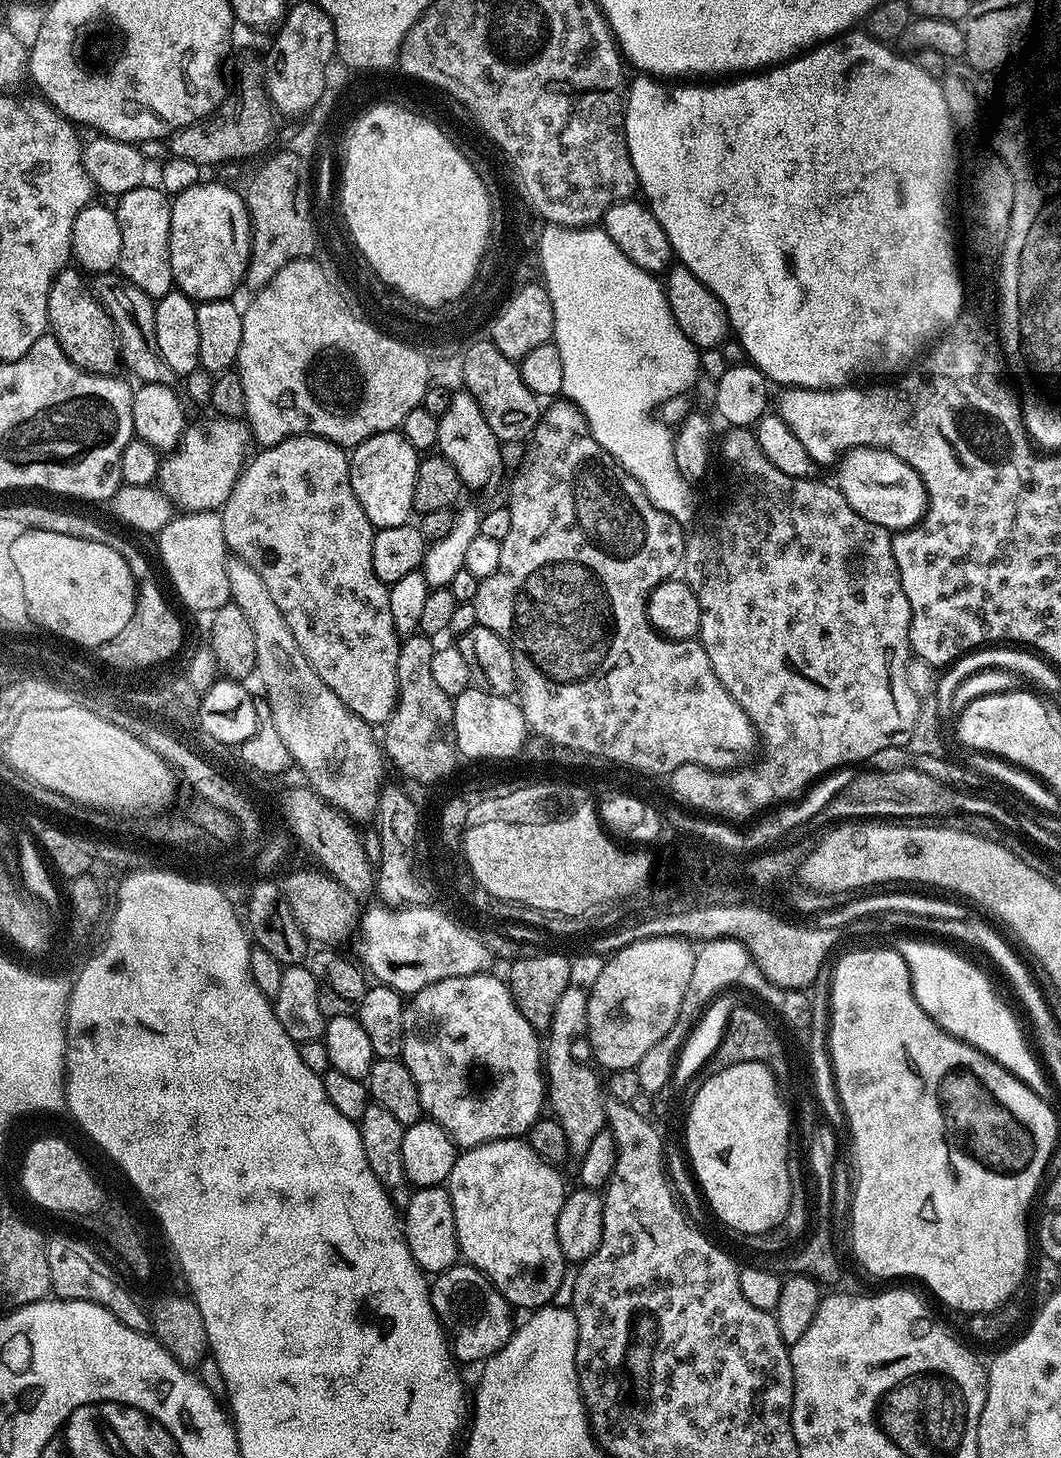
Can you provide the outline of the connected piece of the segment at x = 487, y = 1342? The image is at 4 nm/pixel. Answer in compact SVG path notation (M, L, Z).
M457 1262L431 1281L432 1305L441 1325L450 1333L450 1347L457 1359L468 1364L489 1360L494 1353L502 1350L512 1337L513 1305L490 1283L483 1272L467 1262Z

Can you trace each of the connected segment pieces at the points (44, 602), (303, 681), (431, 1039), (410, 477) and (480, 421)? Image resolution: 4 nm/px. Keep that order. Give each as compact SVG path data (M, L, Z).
M36 532L32 536L24 536L24 540L16 540L12 556L16 556L16 568L20 568L24 592L28 592L30 616L38 616L47 628L56 628L56 633L72 636L74 641L96 644L97 640L103 640L103 636L114 638L112 632L122 630L122 626L130 622L136 609L138 581L130 574L130 566L126 566L118 550L110 550L110 546L105 544L84 544L84 540Z
M235 558L228 560L226 572L230 580L231 603L246 614L250 621L251 628L254 629L254 646L258 653L256 659L255 675L260 676L264 683L264 696L268 699L268 708L272 711L270 723L274 730L278 730L278 735L286 745L286 750L290 750L292 763L305 776L307 787L311 788L328 804L334 805L339 812L343 812L349 820L361 822L360 820L372 820L377 809L382 803L382 789L384 784L384 764L386 768L386 757L382 751L381 741L374 733L373 725L367 724L358 714L354 714L318 678L318 674L306 662L298 642L294 642L294 634L290 634L290 626L286 626L286 618L282 618L282 610L278 610L278 605L274 598L270 598L270 590L266 590L266 582L262 582L259 574L253 570L244 560Z
M492 975L459 976L428 984L422 990L411 993L404 1010L404 1050L402 1053L404 1064L410 1070L410 1074L414 1074L414 1082L418 1086L418 1094L422 1098L425 1113L437 1124L441 1124L452 1137L452 1141L464 1150L477 1148L478 1145L491 1140L511 1140L523 1137L528 1127L535 1120L541 1119L540 1107L545 1107L546 1104L546 1080L542 1075L541 1037L532 1029L530 1022L522 1018L507 983L501 977L499 980L498 977Z
M400 430L374 434L351 449L348 458L350 486L354 490L354 498L358 498L362 510L366 510L366 518L370 518L373 529L379 530L409 523L410 517L413 515L414 478L419 465L420 460L416 448L410 446L410 442Z
M456 390L452 392L450 406L438 416L438 438L436 448L458 472L458 478L465 489L484 488L496 476L500 468L500 448L502 441L490 430L478 402L469 392Z

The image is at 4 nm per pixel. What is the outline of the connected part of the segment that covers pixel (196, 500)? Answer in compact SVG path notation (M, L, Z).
M240 422L216 423L220 424L212 424L208 429L185 427L180 443L161 459L155 483L169 503L181 513L215 512L223 509L246 463L245 425Z

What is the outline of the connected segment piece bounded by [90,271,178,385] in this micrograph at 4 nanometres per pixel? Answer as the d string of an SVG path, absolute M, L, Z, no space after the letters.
M115 271L101 272L95 277L96 281L91 281L90 287L99 300L100 305L110 314L110 318L116 327L116 335L120 341L120 359L123 367L128 367L140 384L171 384L175 385L178 378L156 349L156 339L154 338L154 314L156 306L152 297L147 296L138 286L134 286L130 281Z

